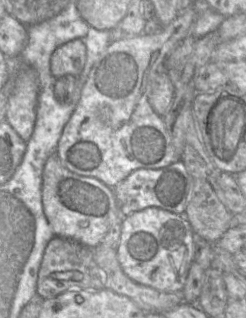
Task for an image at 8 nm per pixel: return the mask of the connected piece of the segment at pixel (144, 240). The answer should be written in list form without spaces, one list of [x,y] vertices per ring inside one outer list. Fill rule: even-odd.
[[[148,207],[122,219],[118,261],[134,282],[162,292],[182,291],[194,262],[194,231],[185,214]]]

